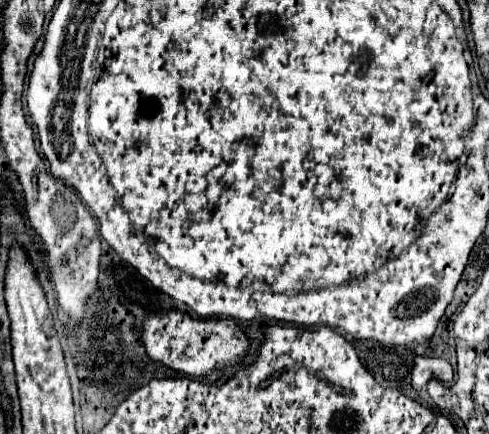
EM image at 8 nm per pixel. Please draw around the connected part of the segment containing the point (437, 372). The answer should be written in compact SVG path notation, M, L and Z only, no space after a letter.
M415 357L415 367L413 367L413 389L421 391L431 379L449 383L453 379L453 367L449 361L439 359L439 357Z

